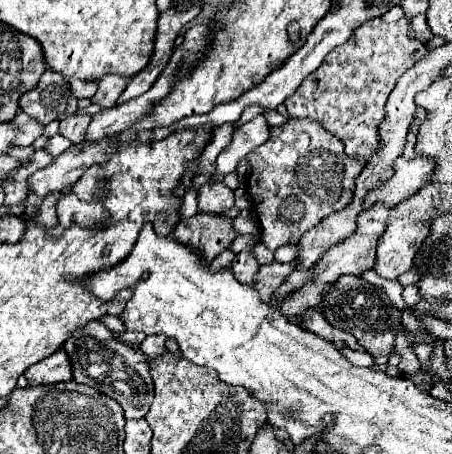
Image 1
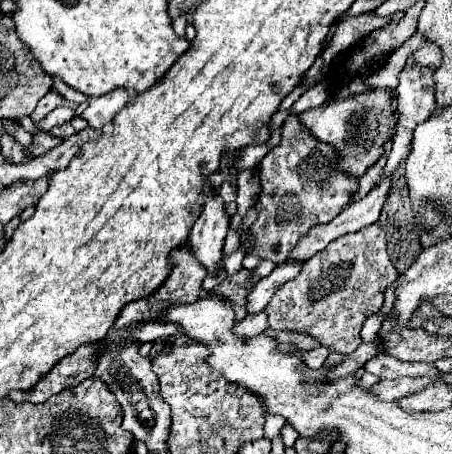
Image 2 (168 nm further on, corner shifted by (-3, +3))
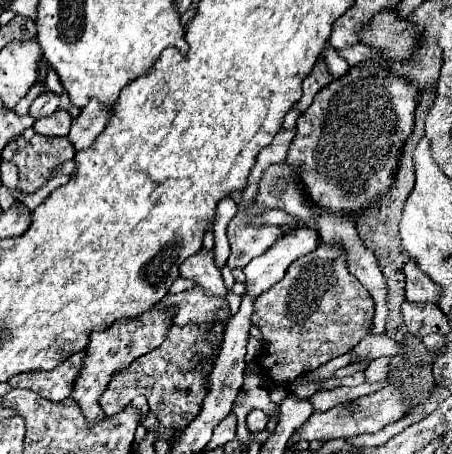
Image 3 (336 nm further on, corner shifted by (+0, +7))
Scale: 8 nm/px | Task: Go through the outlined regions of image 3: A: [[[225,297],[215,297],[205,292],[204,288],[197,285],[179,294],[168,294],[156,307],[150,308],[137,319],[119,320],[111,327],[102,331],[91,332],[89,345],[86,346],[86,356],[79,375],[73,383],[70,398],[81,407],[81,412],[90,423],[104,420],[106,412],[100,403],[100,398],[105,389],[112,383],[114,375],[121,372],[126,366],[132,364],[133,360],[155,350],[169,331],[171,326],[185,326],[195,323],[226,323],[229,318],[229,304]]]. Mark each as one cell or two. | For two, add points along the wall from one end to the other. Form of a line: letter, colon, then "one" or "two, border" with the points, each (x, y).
A: two, border (155, 307), (168, 307), (173, 312), (172, 322), (174, 324)

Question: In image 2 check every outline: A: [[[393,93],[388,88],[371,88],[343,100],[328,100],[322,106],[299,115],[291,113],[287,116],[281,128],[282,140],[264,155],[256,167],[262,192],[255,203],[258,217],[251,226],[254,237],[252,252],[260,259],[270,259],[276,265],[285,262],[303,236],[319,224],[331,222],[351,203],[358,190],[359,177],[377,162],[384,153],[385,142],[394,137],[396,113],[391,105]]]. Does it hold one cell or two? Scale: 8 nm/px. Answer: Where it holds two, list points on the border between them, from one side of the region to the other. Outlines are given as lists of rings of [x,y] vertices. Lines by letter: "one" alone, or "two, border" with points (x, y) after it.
A: two, border (299, 115), (299, 120), (316, 138), (335, 148), (341, 159), (337, 166), (358, 177)

